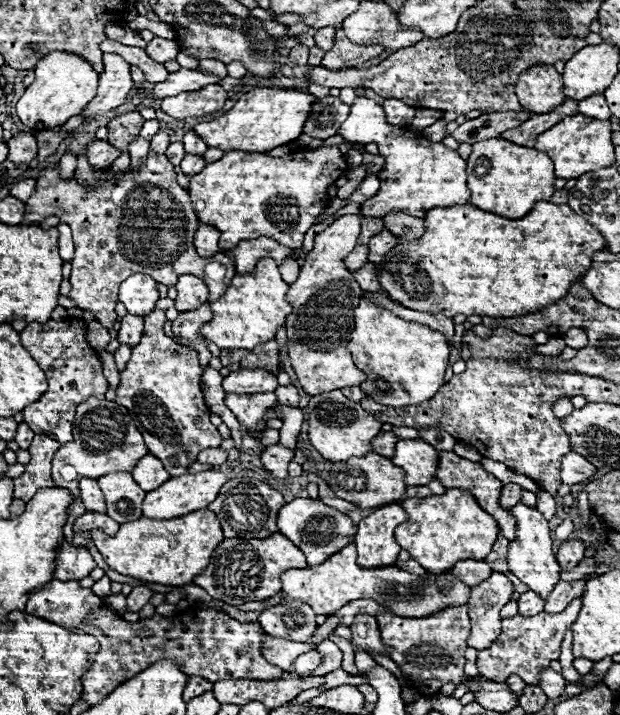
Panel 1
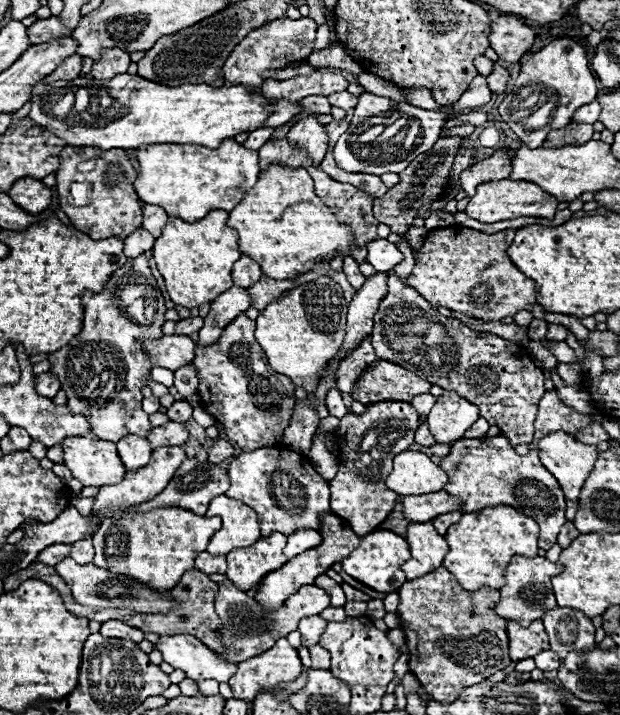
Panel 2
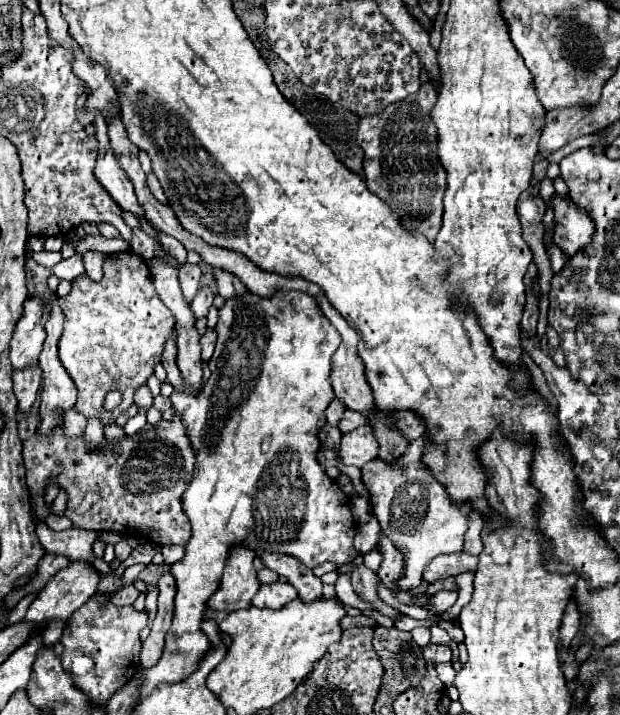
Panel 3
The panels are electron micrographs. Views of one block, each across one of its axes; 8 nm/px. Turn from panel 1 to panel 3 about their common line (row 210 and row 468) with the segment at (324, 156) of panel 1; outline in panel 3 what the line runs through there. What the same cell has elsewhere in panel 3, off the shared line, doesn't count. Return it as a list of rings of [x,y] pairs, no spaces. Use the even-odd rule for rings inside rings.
[[[282,290],[276,292],[276,298],[256,298],[256,294],[244,292],[226,300],[218,310],[216,332],[216,350],[208,362],[212,376],[204,384],[204,390],[196,396],[178,392],[170,396],[172,406],[188,420],[188,436],[196,454],[192,482],[182,498],[184,512],[192,524],[192,538],[186,546],[186,556],[170,566],[178,586],[176,612],[160,662],[142,672],[142,698],[162,680],[178,682],[188,678],[198,668],[200,658],[210,650],[210,640],[202,634],[200,622],[204,620],[206,600],[218,590],[228,552],[234,544],[290,554],[308,568],[316,568],[326,560],[342,566],[358,556],[352,544],[356,522],[350,512],[350,502],[316,462],[320,448],[318,430],[326,424],[324,410],[334,400],[330,372],[332,356],[340,346],[340,334],[318,310],[312,296]]]

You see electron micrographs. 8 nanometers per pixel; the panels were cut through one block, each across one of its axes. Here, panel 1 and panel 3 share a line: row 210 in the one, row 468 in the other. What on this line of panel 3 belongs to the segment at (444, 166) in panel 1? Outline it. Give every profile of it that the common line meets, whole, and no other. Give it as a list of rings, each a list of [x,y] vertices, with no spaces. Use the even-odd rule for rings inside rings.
[[[424,436],[414,440],[396,468],[378,458],[362,468],[362,480],[372,494],[372,514],[378,518],[382,532],[392,538],[394,546],[404,554],[404,578],[400,578],[396,590],[416,588],[422,582],[424,568],[432,558],[460,552],[468,530],[468,506],[454,504],[446,494],[446,488],[422,464],[424,442],[428,442]]]

